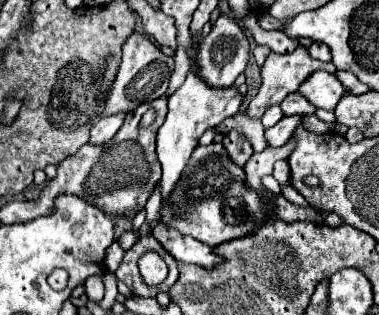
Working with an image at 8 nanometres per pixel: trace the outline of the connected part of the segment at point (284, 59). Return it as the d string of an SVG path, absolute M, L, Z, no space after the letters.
M303 46L297 48L297 50L291 52L291 54L277 54L277 52L271 52L271 54L267 56L263 68L261 68L263 84L261 84L257 96L249 102L245 114L247 114L249 118L261 118L269 106L275 106L275 104L279 104L285 96L297 92L299 84L301 84L309 74L313 74L313 72L319 70L319 68L323 68L323 70L327 70L327 72L337 72L337 68L335 68L333 62L325 64L325 62L313 60L311 56L307 56L307 48L303 48Z

